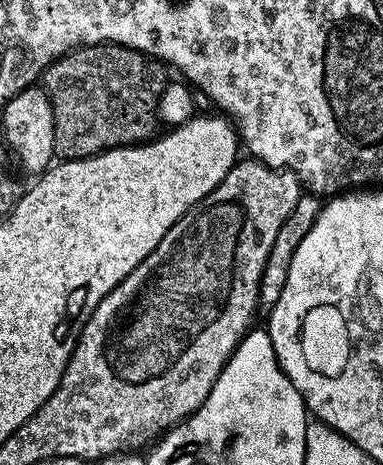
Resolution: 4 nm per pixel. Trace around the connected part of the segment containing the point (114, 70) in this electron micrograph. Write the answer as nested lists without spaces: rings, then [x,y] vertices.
[[[116,43],[77,47],[50,63],[41,76],[41,86],[47,93],[47,100],[51,102],[55,155],[63,161],[87,159],[90,155],[100,155],[114,147],[133,147],[137,143],[148,142],[156,134],[159,99],[163,88],[169,83],[166,70],[168,68],[160,60]]]

